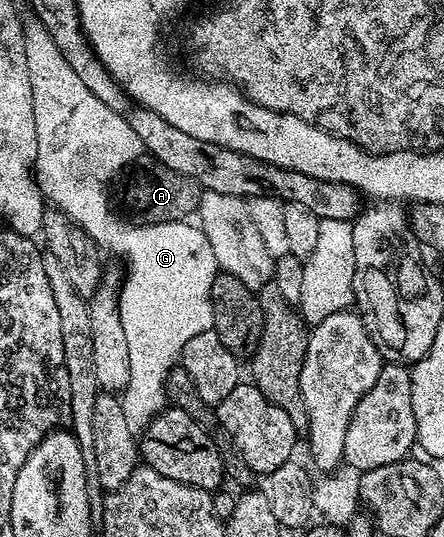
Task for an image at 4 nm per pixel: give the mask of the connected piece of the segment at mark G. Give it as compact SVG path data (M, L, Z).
M37 19L30 21L24 25L24 42L34 103L34 127L38 131L34 176L49 206L64 206L71 214L71 221L83 222L100 241L114 244L123 250L126 276L118 292L121 321L129 347L130 379L129 385L122 392L120 406L126 415L126 427L140 435L157 413L165 408L168 373L183 358L186 343L190 343L194 335L202 335L202 331L212 328L212 284L218 272L214 250L210 247L210 239L206 239L196 223L167 221L161 223L159 228L131 229L117 224L116 220L106 215L102 179L131 166L145 152L144 144L138 135L134 135L134 127L126 123L122 114L110 111L110 107L106 107L106 103L102 103L102 99L98 99L94 91L90 91L90 87L78 79L78 75L74 75L74 67L66 63L62 51L58 51L58 43L54 43L43 22Z

